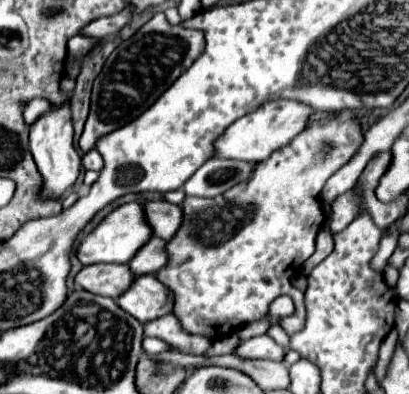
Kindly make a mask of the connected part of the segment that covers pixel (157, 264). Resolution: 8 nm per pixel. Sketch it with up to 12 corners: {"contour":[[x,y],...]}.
{"contour":[[150,239],[130,261],[134,275],[168,265],[166,241]]}

